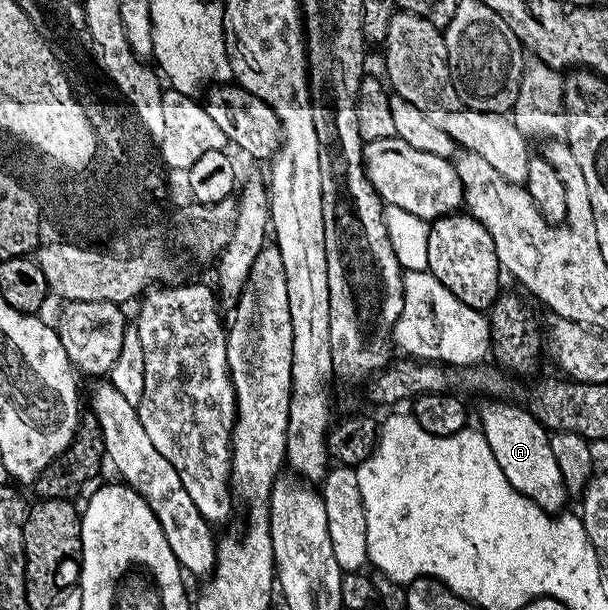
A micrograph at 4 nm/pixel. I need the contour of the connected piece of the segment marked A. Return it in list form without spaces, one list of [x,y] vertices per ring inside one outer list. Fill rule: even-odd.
[[[487,399],[482,403],[478,428],[489,443],[489,451],[493,451],[493,459],[497,459],[497,467],[505,471],[505,479],[509,479],[517,492],[540,505],[546,513],[558,514],[566,506],[563,504],[569,500],[569,494],[561,467],[557,467],[557,459],[553,459],[549,430],[522,404],[507,399]]]

